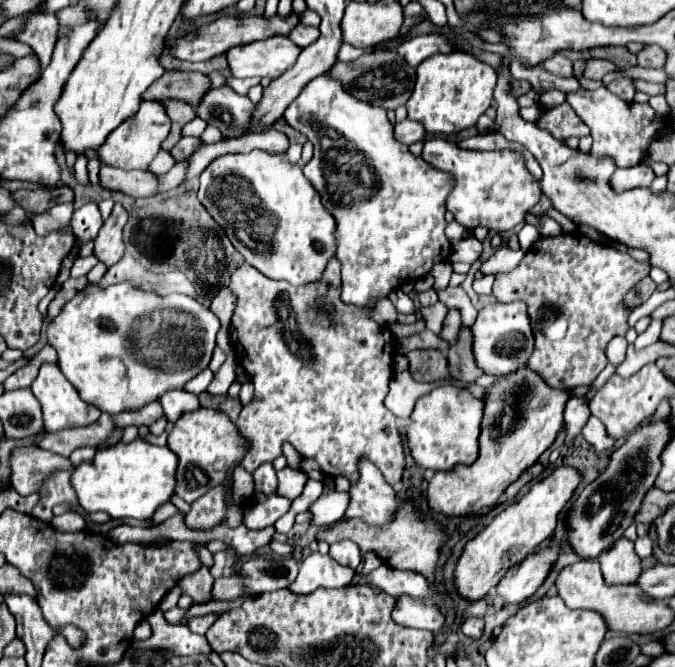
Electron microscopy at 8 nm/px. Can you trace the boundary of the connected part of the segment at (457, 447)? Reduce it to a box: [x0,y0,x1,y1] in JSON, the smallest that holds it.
[407,383,485,471]

